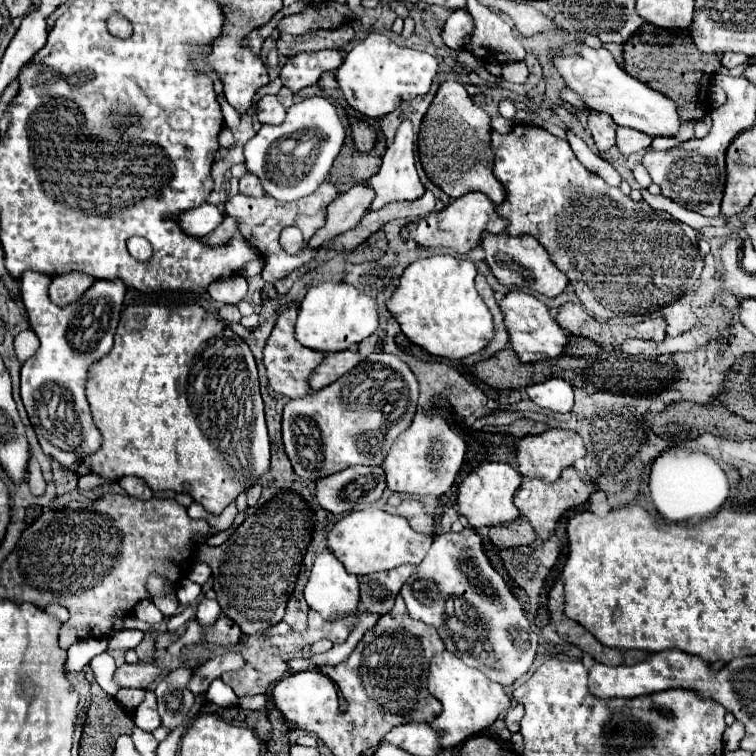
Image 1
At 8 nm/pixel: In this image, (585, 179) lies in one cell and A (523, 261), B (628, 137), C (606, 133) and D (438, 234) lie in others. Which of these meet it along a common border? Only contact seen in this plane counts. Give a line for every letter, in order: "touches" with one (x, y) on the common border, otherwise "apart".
A: touches (546, 252)
B: apart
C: apart
D: touches (504, 217)

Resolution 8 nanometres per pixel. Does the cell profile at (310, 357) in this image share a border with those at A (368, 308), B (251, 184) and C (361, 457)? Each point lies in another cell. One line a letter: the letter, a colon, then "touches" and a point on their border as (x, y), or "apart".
A: touches (300, 342)
B: apart
C: touches (300, 398)

